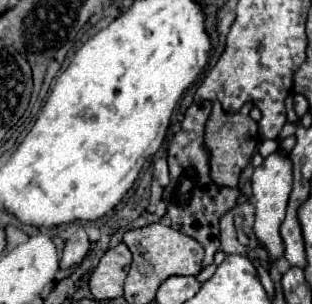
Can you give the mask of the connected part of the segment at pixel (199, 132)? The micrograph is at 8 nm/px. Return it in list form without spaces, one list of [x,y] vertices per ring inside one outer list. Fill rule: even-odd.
[[[211,101],[193,103],[185,111],[185,119],[181,123],[181,131],[169,143],[169,173],[171,183],[163,191],[163,201],[167,205],[167,215],[171,219],[171,227],[197,239],[205,249],[203,267],[213,263],[213,255],[219,249],[219,219],[235,207],[239,189],[231,187],[217,187],[209,175],[209,151],[203,145],[205,135],[205,121],[211,113]]]

